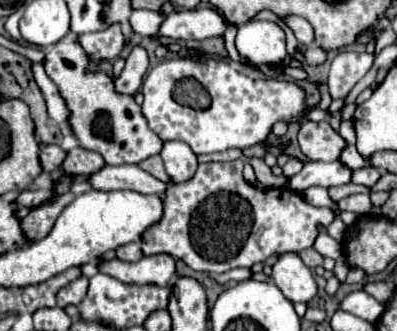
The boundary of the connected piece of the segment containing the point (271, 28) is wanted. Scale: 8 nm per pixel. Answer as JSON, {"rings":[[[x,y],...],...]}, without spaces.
{"rings":[[[252,20],[238,28],[236,48],[254,68],[262,64],[280,64],[286,56],[286,38],[276,22]]]}

